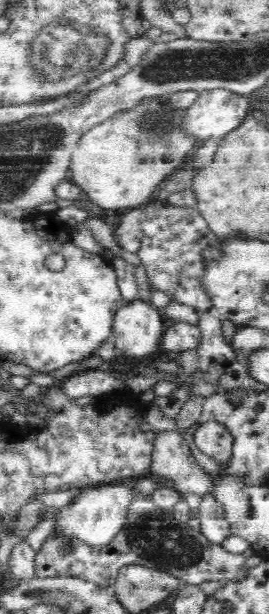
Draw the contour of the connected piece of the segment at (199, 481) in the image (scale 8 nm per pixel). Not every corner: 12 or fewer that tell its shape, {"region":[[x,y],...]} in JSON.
{"region":[[153,430],[150,471],[180,494],[208,493],[183,433]]}

